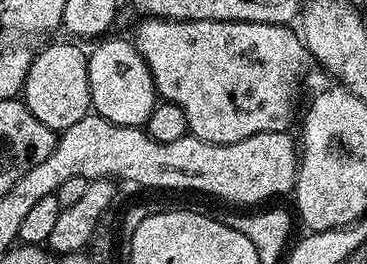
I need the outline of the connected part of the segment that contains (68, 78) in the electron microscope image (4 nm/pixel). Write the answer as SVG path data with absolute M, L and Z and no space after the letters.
M75 41L56 42L32 59L32 67L24 81L22 101L25 106L46 124L46 128L63 132L70 124L78 124L92 110L90 80L88 79L88 54L80 51Z

